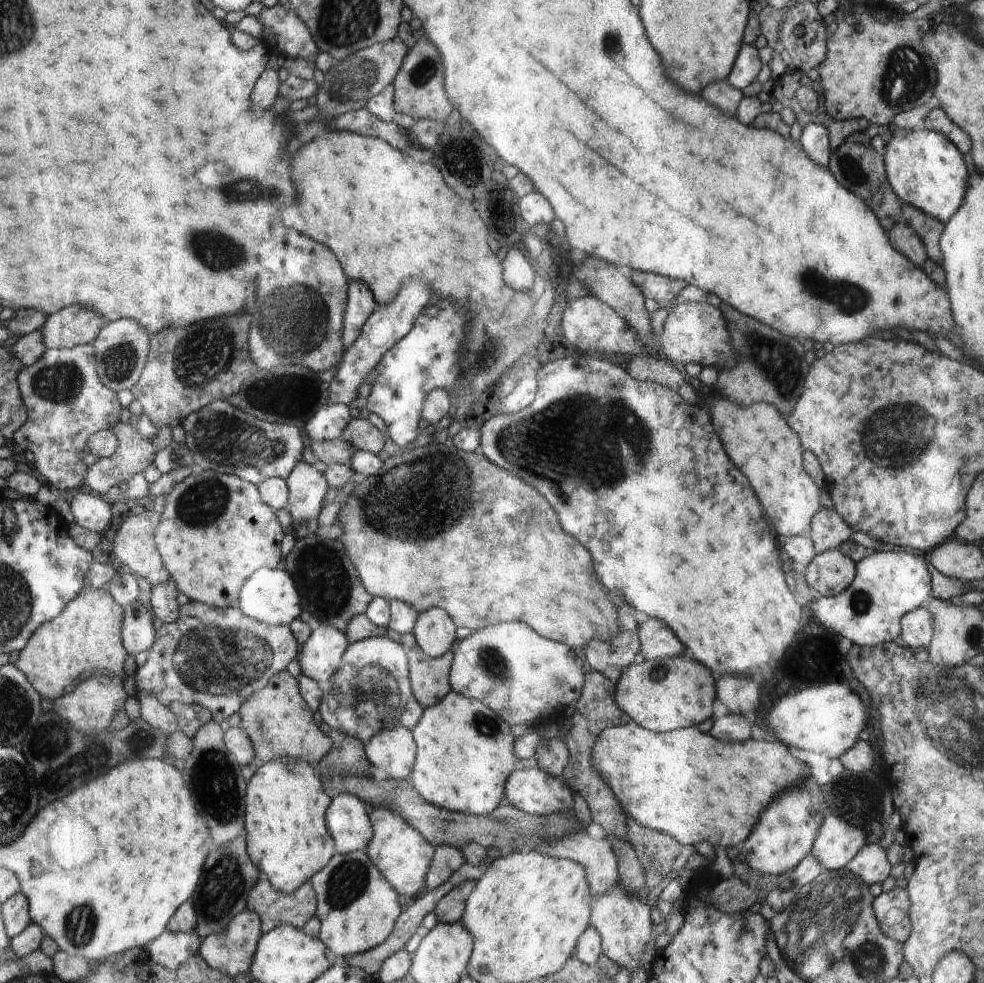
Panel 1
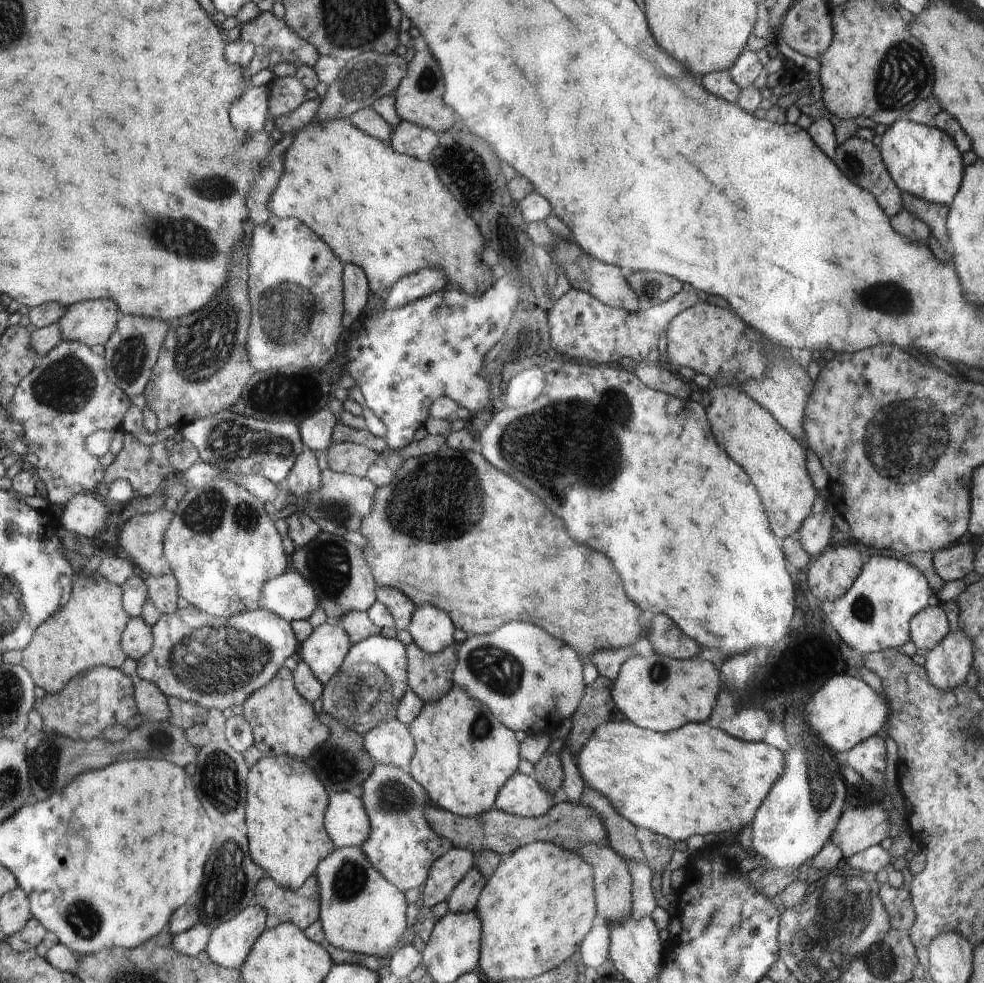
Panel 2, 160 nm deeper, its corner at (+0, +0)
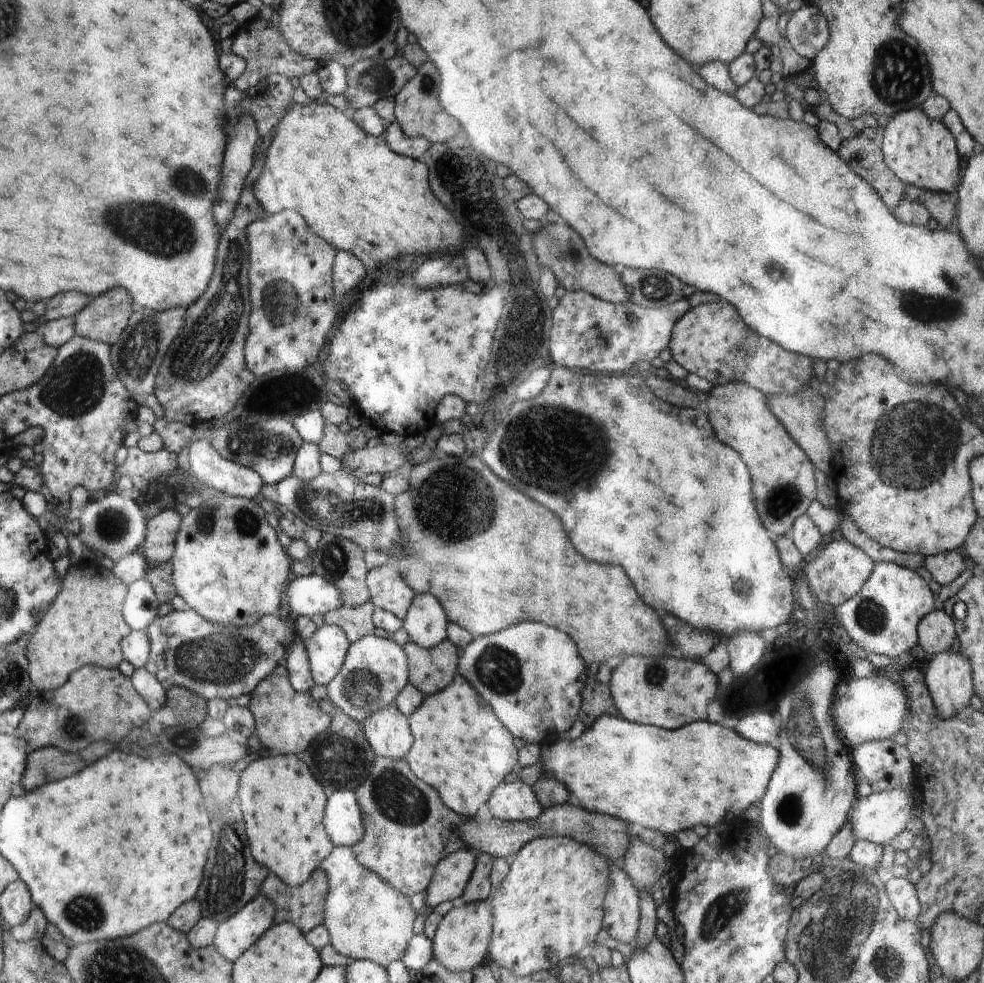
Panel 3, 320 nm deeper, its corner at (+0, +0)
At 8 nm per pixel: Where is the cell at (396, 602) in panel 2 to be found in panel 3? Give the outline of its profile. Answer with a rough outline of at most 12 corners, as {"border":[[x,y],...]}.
{"border":[[397,562],[367,574],[375,607],[402,619],[417,593]]}

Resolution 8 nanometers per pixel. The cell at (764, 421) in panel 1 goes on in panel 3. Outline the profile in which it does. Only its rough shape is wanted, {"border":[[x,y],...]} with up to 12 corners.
{"border":[[749,384],[713,385],[708,416],[750,464],[752,500],[789,535],[815,466]]}

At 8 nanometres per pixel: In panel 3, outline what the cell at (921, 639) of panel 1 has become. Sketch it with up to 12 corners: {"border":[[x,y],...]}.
{"border":[[934,608],[918,625],[928,658],[950,650],[953,618]]}

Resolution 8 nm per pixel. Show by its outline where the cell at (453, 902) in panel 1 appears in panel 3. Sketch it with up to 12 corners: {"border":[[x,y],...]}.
{"border":[[480,853],[457,903],[489,900],[494,857]]}

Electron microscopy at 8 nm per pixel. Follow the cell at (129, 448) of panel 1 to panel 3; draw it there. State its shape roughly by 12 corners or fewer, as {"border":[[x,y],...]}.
{"border":[[128,448],[117,476],[129,476],[133,495],[152,495],[150,478],[172,474],[177,454]]}

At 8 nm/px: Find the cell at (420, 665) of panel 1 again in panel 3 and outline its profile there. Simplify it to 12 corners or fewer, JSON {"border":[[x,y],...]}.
{"border":[[407,641],[410,684],[424,696],[453,683],[456,646]]}

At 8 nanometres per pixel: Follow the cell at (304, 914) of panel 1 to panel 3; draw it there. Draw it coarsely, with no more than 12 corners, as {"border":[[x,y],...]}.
{"border":[[319,867],[291,887],[275,874],[262,894],[276,920],[307,935],[325,922],[329,877]]}

